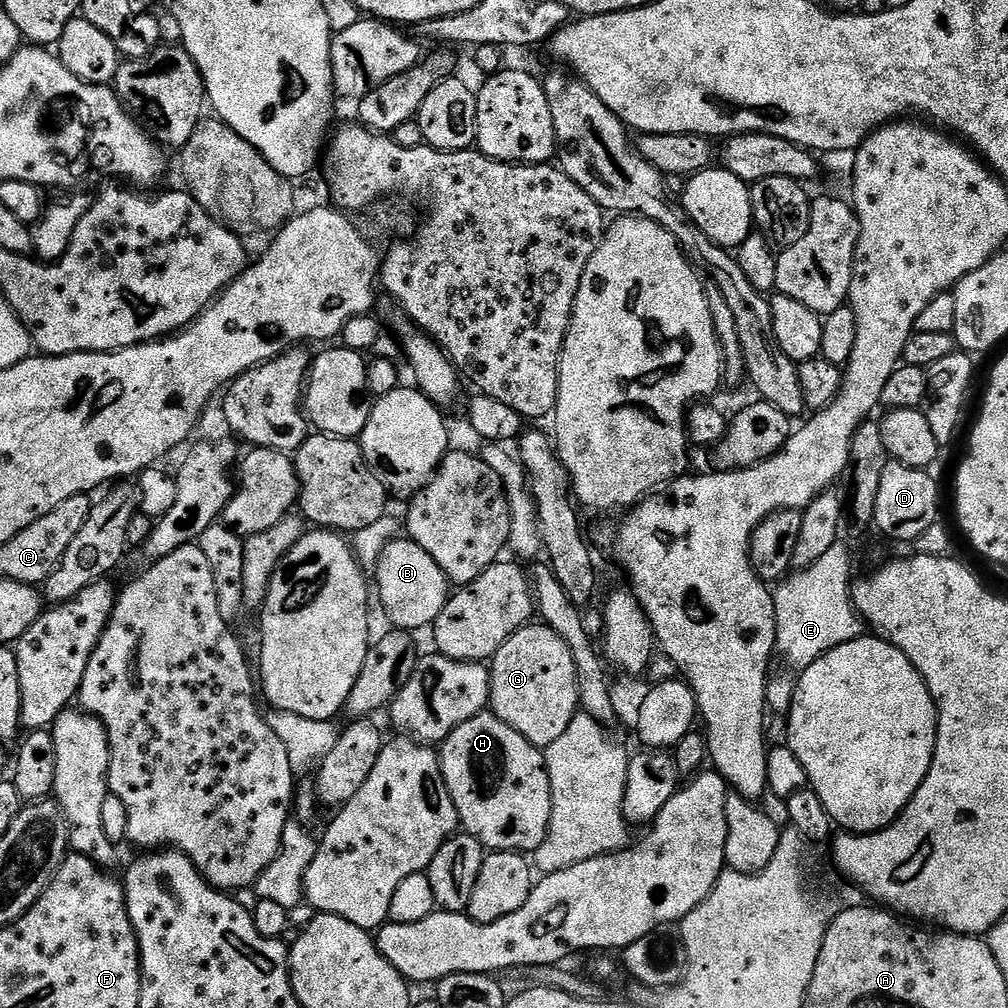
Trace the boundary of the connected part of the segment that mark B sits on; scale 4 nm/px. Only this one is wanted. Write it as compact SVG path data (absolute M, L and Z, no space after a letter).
M397 538L388 544L378 558L374 569L374 588L380 591L380 604L388 615L393 629L413 630L424 628L436 623L438 614L448 605L450 595L450 581L448 575L418 546L418 542L407 538Z

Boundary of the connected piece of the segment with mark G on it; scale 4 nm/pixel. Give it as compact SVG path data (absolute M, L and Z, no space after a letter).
M542 622L519 628L490 661L492 673L491 711L506 726L518 730L535 748L546 749L566 734L566 726L580 708L580 683L574 658L566 642Z

